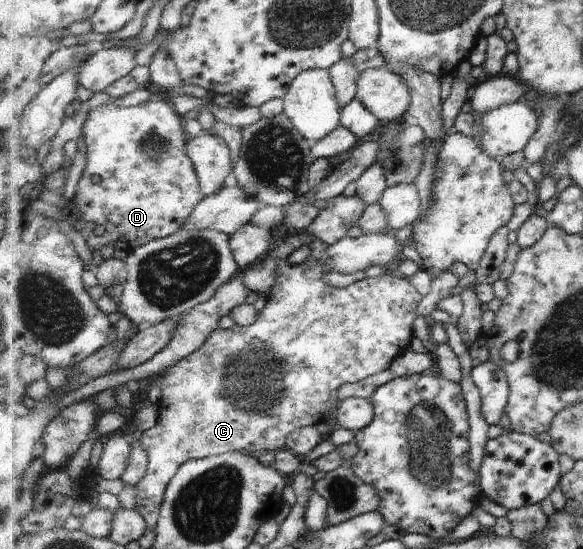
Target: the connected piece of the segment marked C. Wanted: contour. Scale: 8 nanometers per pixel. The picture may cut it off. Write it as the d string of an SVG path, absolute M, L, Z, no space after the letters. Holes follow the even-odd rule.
M298 233L290 234L288 240L284 240L284 244L276 246L274 254L281 258L280 270L277 274L276 286L272 289L264 308L259 312L258 320L253 325L235 324L227 329L218 329L214 331L208 340L192 354L181 358L176 364L173 364L164 375L158 376L156 380L151 382L151 386L156 386L161 390L161 398L158 400L159 419L155 427L150 430L143 431L141 437L141 445L145 447L149 456L144 478L137 484L137 499L140 508L138 512L145 517L148 529L156 529L159 521L159 512L165 499L165 492L170 481L177 474L178 469L192 459L205 459L215 457L224 453L233 453L240 451L241 453L260 455L267 451L280 451L287 447L289 434L308 425L319 425L325 418L328 418L334 410L338 411L340 400L338 398L338 389L343 384L354 384L368 378L369 376L378 374L379 372L388 371L393 360L407 350L414 337L414 320L418 316L418 304L424 298L414 286L408 281L408 278L401 276L395 272L384 271L378 277L364 278L352 283L347 287L333 287L322 281L321 267L317 264L317 260L323 256L323 248L326 246L323 242L316 241L310 237ZM310 246L310 258L301 263L290 262L290 256L298 250L299 247Z

